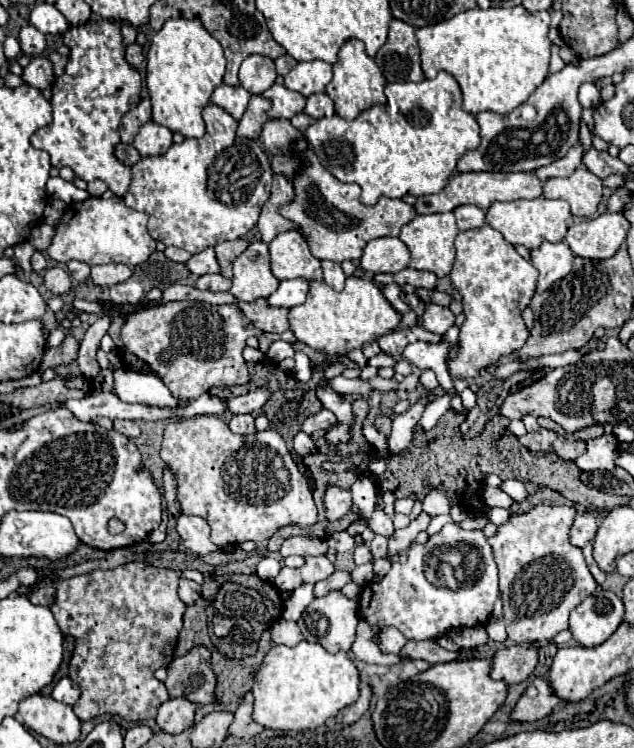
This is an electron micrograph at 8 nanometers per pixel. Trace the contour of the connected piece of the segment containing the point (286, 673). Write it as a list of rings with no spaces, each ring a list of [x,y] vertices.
[[[302,640],[296,646],[274,646],[254,674],[252,720],[270,730],[302,732],[322,726],[344,706],[358,700],[360,676],[346,652],[330,654],[320,644]]]

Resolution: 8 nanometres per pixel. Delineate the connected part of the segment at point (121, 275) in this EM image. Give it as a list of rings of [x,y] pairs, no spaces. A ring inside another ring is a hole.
[[[102,264],[92,266],[92,282],[98,286],[114,286],[126,282],[132,276],[132,270],[126,264]]]

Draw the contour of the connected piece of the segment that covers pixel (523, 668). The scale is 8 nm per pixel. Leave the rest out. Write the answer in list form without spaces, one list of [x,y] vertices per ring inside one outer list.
[[[516,644],[512,648],[500,648],[490,656],[490,678],[506,682],[508,686],[524,682],[538,664],[536,648]]]

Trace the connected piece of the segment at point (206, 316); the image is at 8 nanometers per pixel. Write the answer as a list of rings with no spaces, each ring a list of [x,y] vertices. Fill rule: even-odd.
[[[168,302],[166,306],[144,308],[140,312],[126,316],[124,328],[120,332],[124,346],[138,358],[142,358],[162,378],[162,382],[170,388],[170,392],[182,400],[196,400],[212,386],[246,384],[250,380],[250,374],[242,358],[242,352],[246,348],[246,340],[250,336],[260,334],[262,330],[258,330],[236,304],[214,306],[204,302]]]

